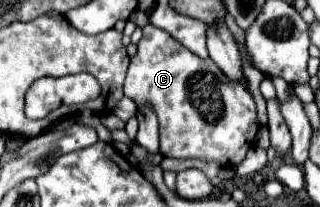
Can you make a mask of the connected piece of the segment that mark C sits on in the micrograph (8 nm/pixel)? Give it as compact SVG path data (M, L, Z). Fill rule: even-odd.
M146 25L142 31L144 37L138 43L138 55L132 57L124 81L124 95L130 97L138 107L146 105L156 113L160 123L160 153L174 159L216 161L222 167L236 167L242 163L248 149L254 145L260 127L256 119L256 103L248 89L234 85L234 81L230 81L214 61L196 57L166 31L154 25Z

